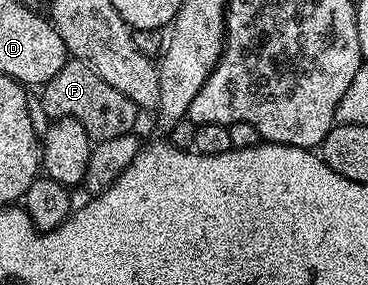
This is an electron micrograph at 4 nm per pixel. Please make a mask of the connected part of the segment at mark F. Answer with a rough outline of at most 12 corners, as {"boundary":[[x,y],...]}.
{"boundary":[[86,62],[41,87],[50,120],[103,142],[135,129],[138,106]]}

